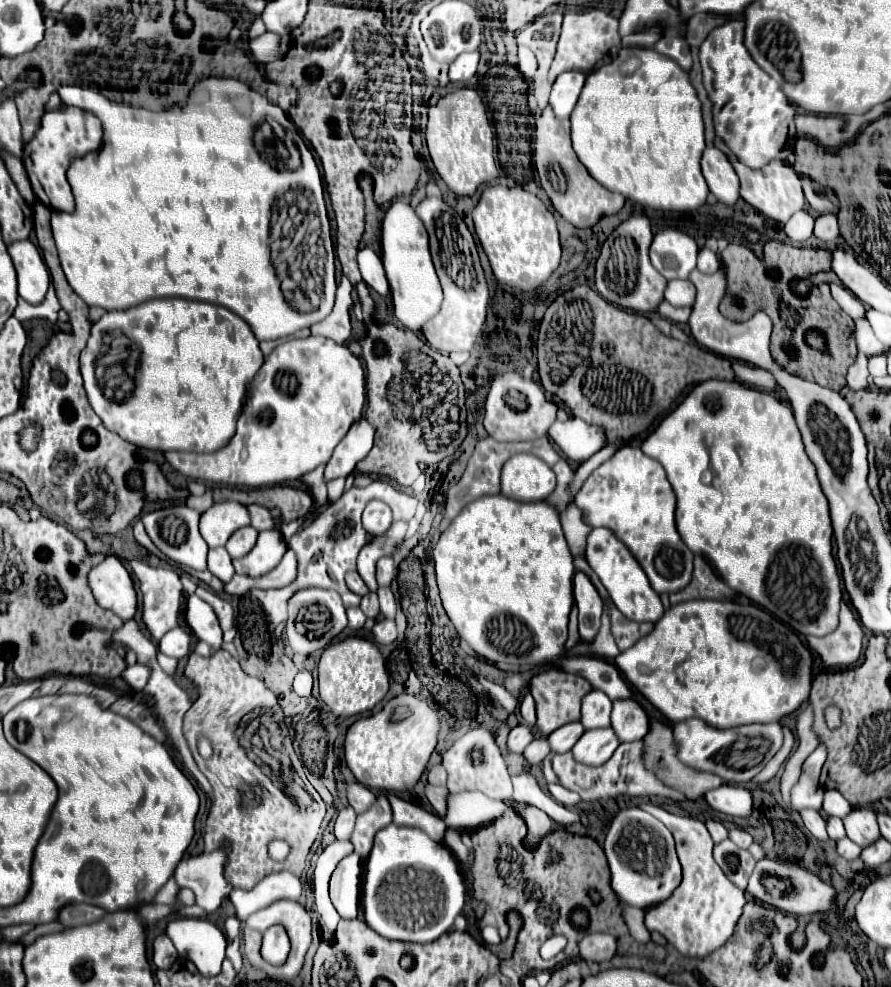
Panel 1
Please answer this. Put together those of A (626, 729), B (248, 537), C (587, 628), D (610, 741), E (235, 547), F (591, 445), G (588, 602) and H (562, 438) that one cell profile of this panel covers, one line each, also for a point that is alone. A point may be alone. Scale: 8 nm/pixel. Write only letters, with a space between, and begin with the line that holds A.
A
B E
C G
D
F H

